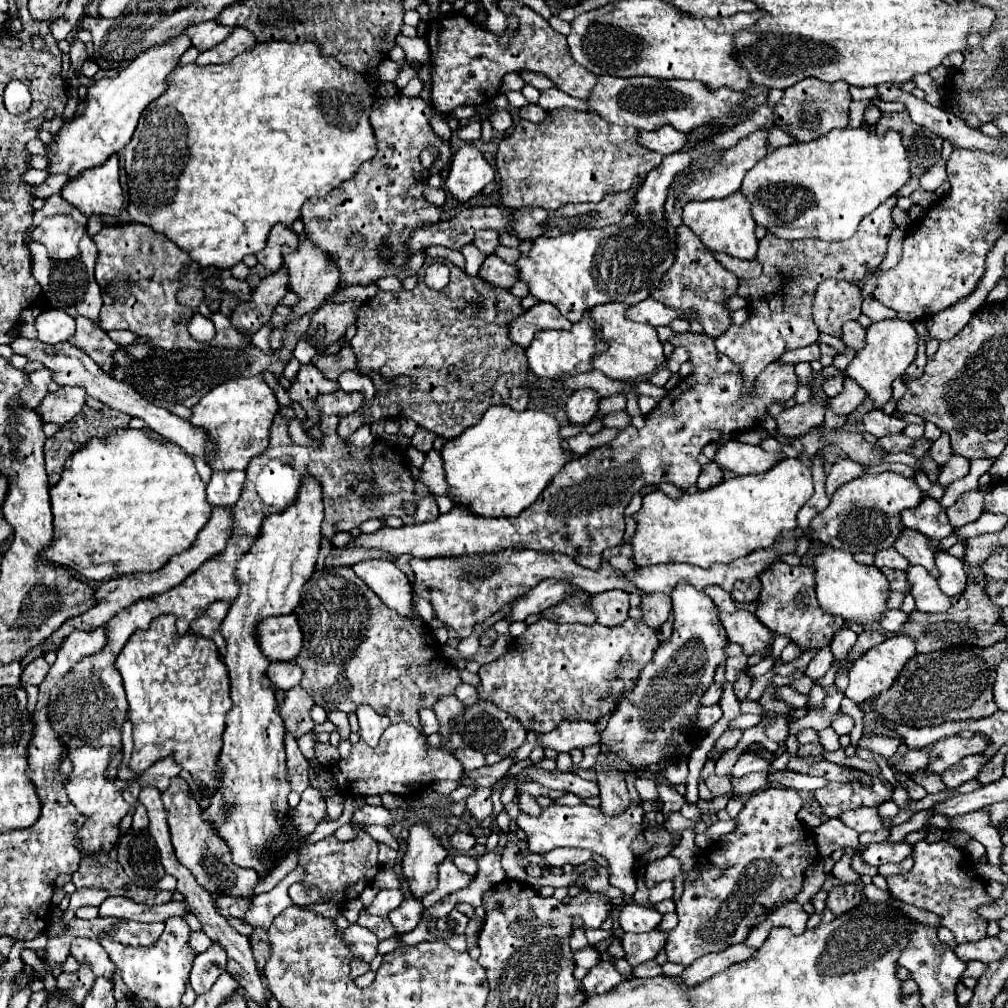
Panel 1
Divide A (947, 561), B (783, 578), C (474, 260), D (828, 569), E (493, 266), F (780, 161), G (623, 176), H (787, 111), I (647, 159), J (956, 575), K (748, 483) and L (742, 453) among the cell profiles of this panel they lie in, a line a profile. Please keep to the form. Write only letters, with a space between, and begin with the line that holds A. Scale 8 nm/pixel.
A J
B
C
D
E
F
G I
H
K
L

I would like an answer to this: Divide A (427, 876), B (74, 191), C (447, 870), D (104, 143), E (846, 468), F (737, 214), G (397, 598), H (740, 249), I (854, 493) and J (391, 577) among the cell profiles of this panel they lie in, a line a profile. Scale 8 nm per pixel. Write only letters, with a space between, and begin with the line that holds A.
A
B
C
D
E
F H
G J
I

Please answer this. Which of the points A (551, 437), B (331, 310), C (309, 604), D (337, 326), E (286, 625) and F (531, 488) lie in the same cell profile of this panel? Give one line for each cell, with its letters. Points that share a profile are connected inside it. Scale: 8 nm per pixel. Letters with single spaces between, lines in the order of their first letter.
A F
B D
C
E

